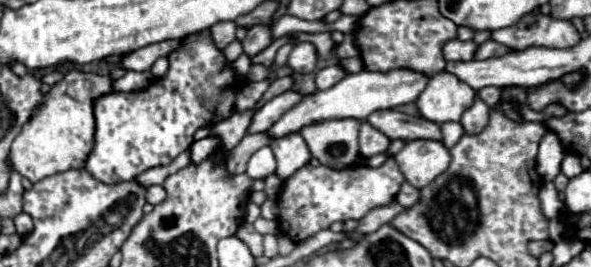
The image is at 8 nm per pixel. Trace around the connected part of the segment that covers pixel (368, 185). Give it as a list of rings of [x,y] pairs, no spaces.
[[[389,156],[379,168],[371,168],[365,164],[349,166],[347,170],[331,170],[329,166],[303,166],[297,170],[287,182],[277,198],[279,204],[279,228],[293,242],[301,242],[319,230],[329,228],[333,222],[345,222],[349,218],[361,220],[369,210],[387,206],[395,200],[403,174],[393,156]]]

